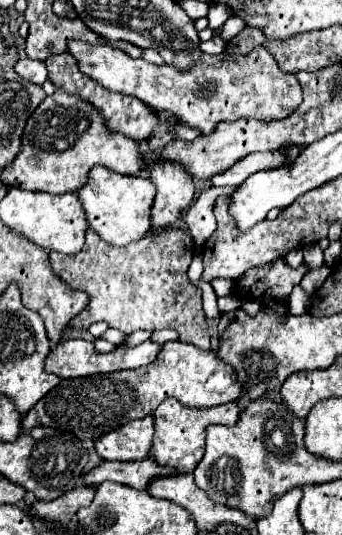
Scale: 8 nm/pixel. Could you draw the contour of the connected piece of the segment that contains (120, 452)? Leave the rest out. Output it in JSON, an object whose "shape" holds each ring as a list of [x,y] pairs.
{"shape":[[[142,417],[106,433],[96,441],[96,451],[106,461],[142,461],[152,451],[154,417]]]}

